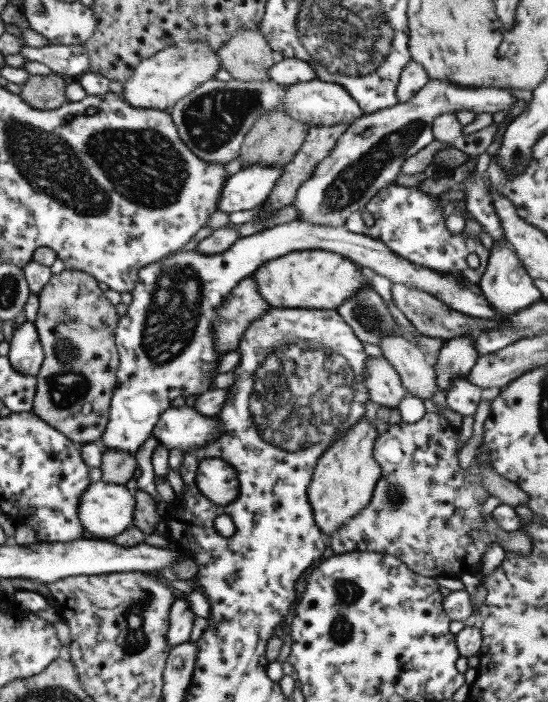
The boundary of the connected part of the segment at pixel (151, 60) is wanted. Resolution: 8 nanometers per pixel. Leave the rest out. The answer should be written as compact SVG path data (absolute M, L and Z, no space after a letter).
M189 40L167 46L137 63L133 73L122 83L122 96L131 106L163 111L167 107L172 107L201 83L214 78L218 69L215 52L207 48L207 44L203 42Z

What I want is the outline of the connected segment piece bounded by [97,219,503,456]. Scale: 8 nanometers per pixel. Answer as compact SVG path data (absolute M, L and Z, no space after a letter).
M291 219L277 224L269 229L257 232L252 236L239 238L224 252L217 254L201 254L195 250L189 252L169 253L165 258L151 262L143 266L137 272L137 280L133 284L131 303L127 306L127 312L118 318L115 327L114 343L118 352L118 365L115 373L115 387L109 403L107 424L99 437L102 454L103 450L122 451L134 456L137 450L144 444L153 427L159 420L159 415L169 406L177 396L186 398L189 395L200 395L211 390L212 378L218 374L215 371L221 354L213 348L213 325L215 325L217 308L223 303L227 293L239 281L253 274L253 271L263 262L273 260L295 250L325 250L331 253L340 254L359 266L367 266L377 274L387 278L391 284L404 284L411 288L425 291L447 307L467 317L479 318L485 321L501 321L502 316L490 306L483 293L475 284L455 278L451 274L433 272L427 268L421 268L411 264L391 253L381 242L368 238L363 234L348 232L343 226L315 225L303 219Z

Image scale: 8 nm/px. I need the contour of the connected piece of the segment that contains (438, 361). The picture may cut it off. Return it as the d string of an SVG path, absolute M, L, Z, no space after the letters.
M465 333L457 337L442 340L441 348L436 353L435 362L431 363L435 371L435 383L437 390L447 391L449 381L455 375L466 375L475 361L478 354L473 347L473 337Z

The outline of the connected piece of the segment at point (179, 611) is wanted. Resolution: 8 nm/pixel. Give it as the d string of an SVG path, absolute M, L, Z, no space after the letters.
M177 594L177 598L169 607L169 626L167 633L165 633L169 649L173 649L173 646L188 640L194 617L195 614L192 613L185 596Z

